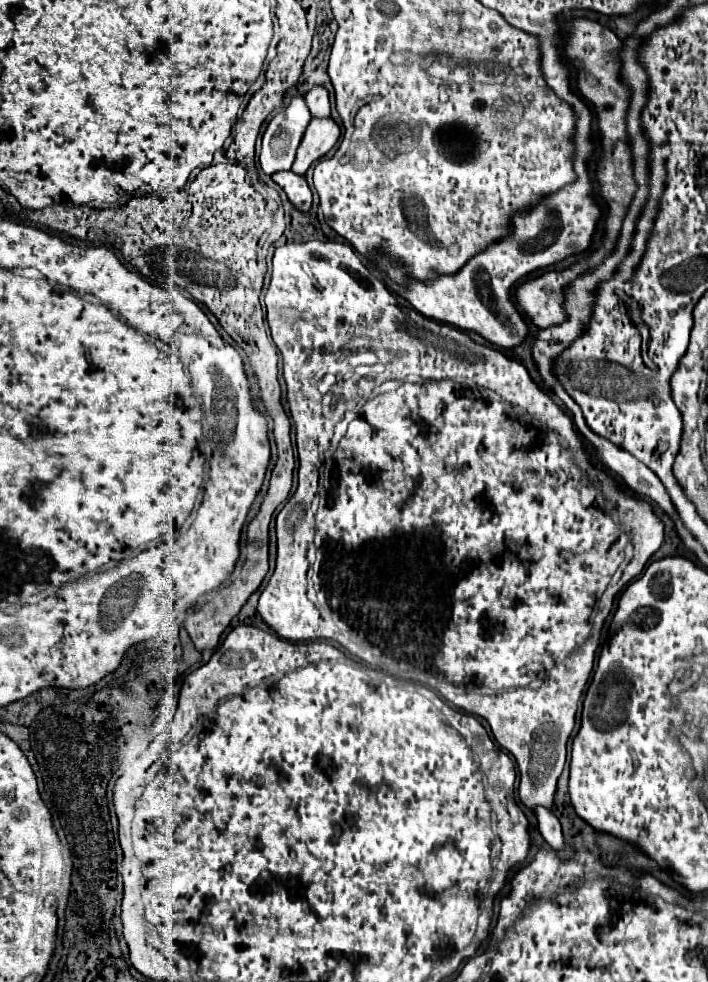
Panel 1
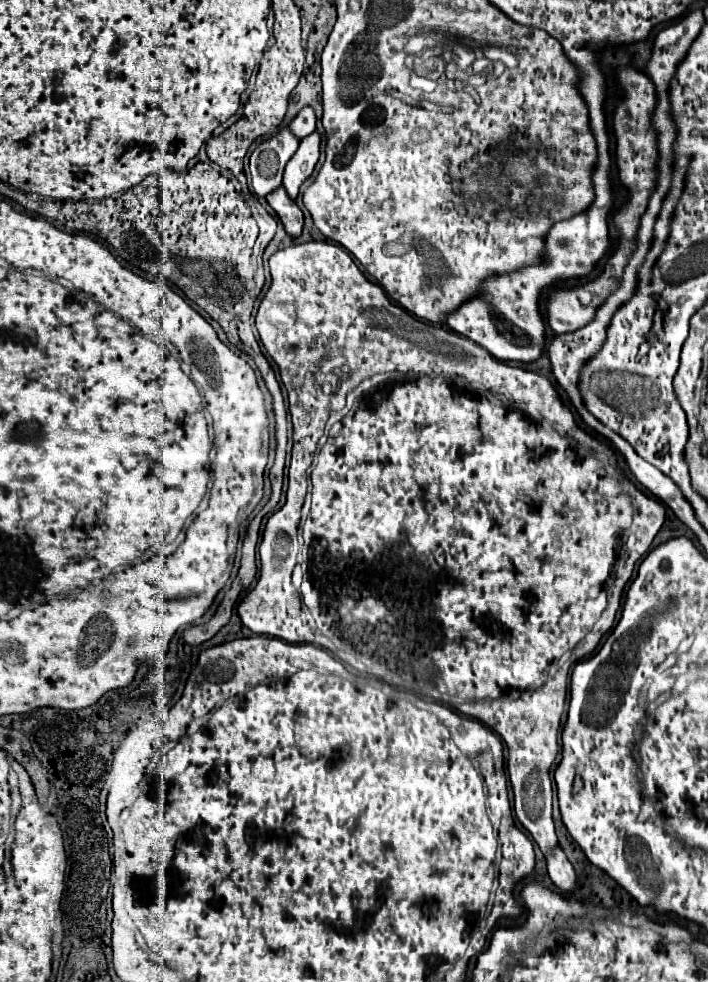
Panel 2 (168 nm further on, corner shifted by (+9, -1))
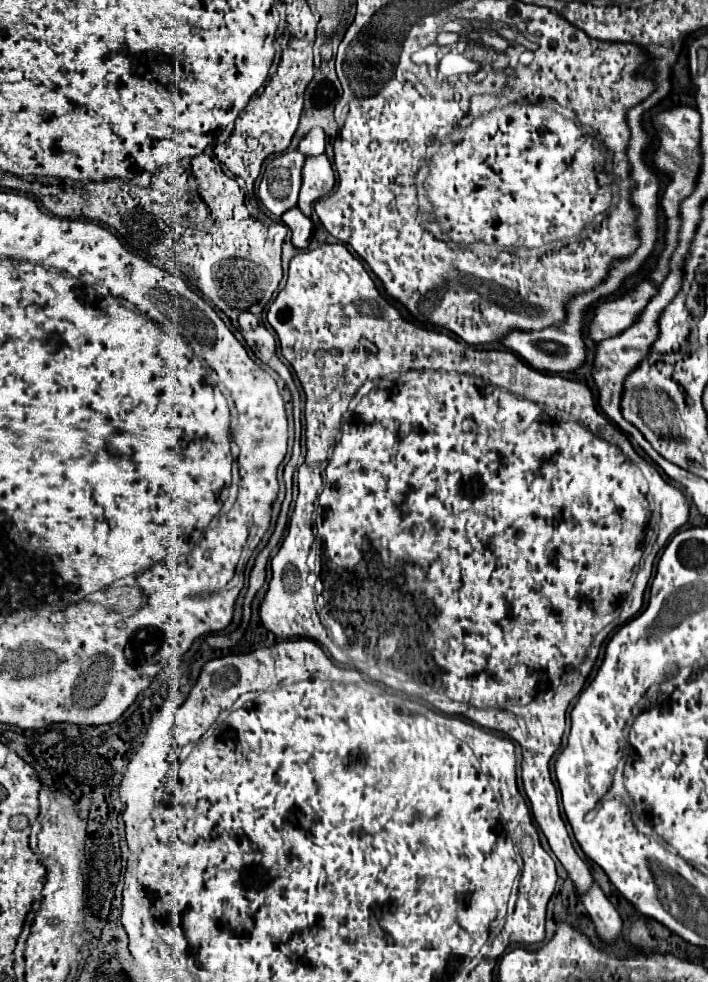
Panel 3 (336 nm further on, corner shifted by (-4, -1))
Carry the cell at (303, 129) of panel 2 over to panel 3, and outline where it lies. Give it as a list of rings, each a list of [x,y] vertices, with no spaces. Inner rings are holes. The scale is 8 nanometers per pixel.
[[[314,128],[308,136],[302,138],[298,150],[304,156],[320,156],[320,154],[324,154],[324,142],[326,142],[324,140],[324,132],[318,130],[318,128]]]

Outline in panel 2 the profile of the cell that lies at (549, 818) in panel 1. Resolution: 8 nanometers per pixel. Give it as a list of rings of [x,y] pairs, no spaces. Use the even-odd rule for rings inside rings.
[[[555,846],[547,856],[547,872],[549,872],[549,878],[553,880],[553,884],[559,888],[559,890],[567,890],[567,892],[573,892],[577,888],[577,876],[575,876],[575,870],[573,866],[569,864],[569,860],[565,858],[561,846]]]

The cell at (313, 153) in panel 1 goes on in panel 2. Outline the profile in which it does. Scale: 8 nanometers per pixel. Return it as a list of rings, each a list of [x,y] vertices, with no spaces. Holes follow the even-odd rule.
[[[315,130],[307,138],[301,140],[297,154],[287,162],[283,174],[283,186],[291,198],[297,198],[301,184],[311,176],[321,154],[321,134]]]

